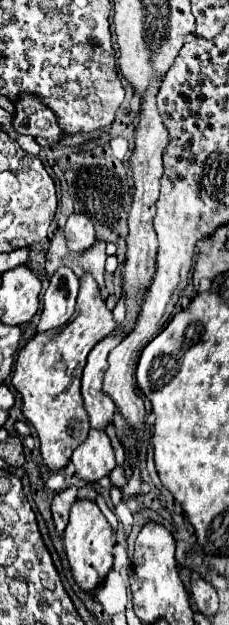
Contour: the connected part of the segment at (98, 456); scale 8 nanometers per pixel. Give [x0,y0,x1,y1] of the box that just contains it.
[72,428,116,482]

